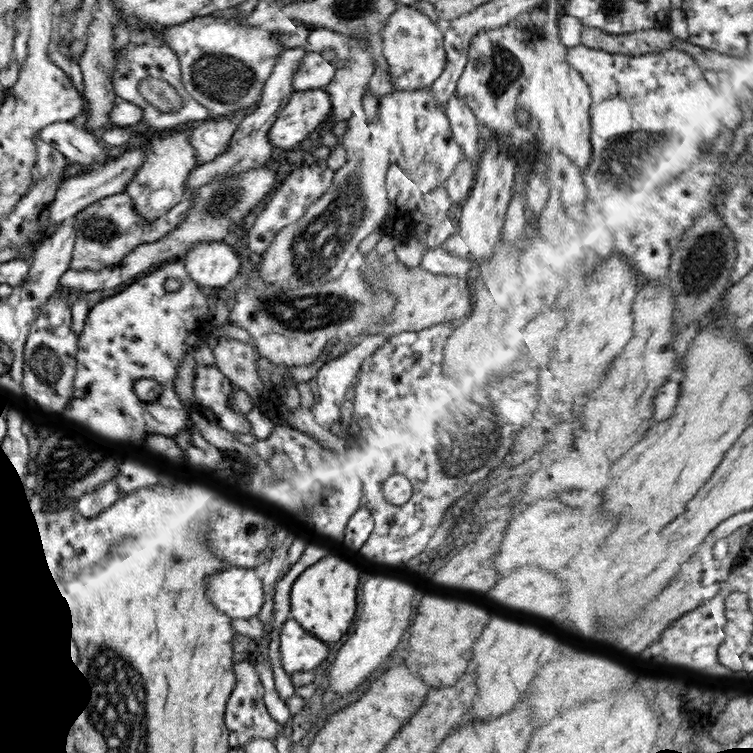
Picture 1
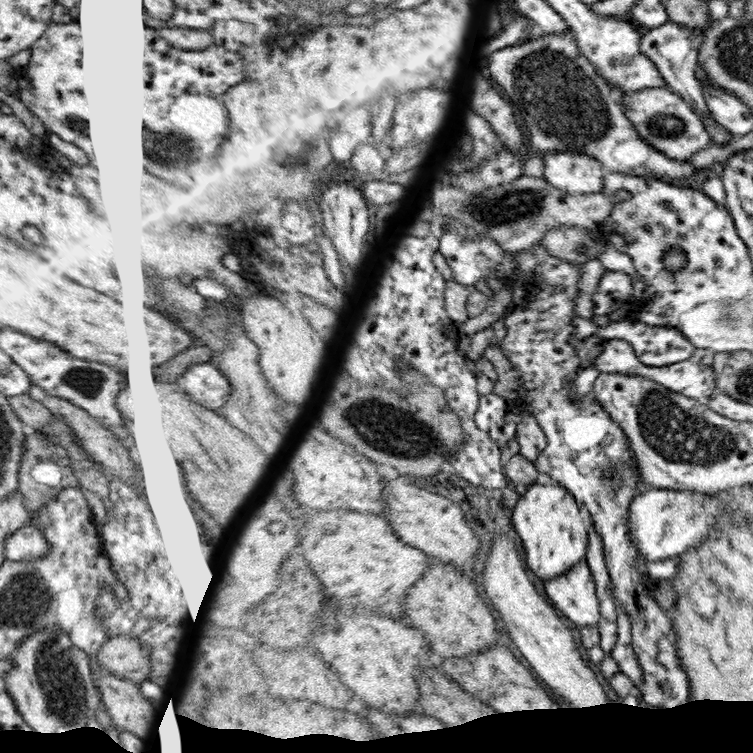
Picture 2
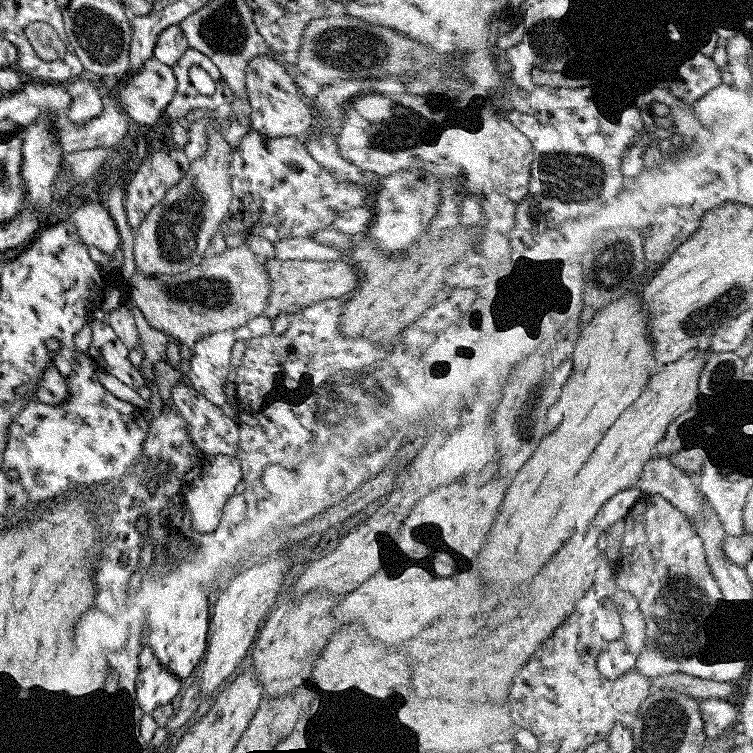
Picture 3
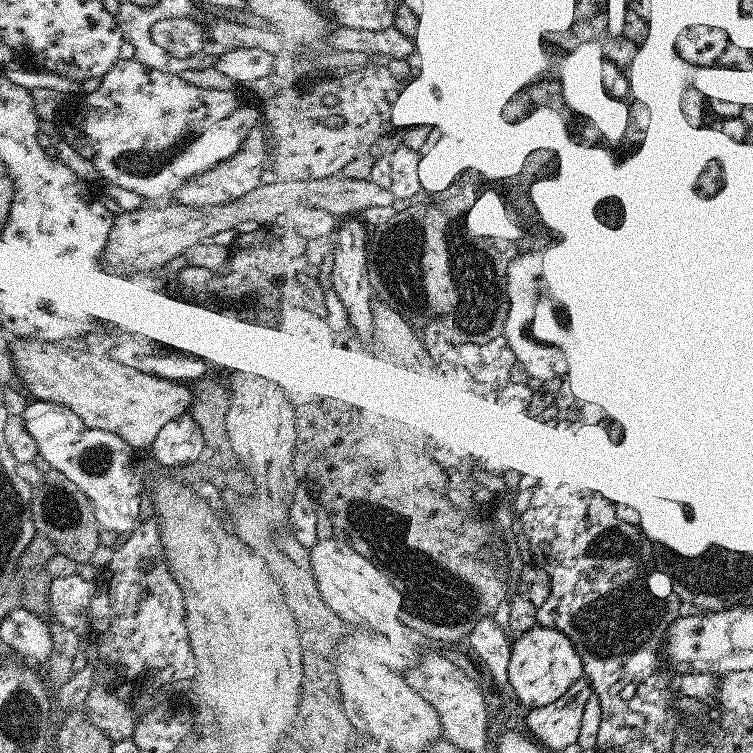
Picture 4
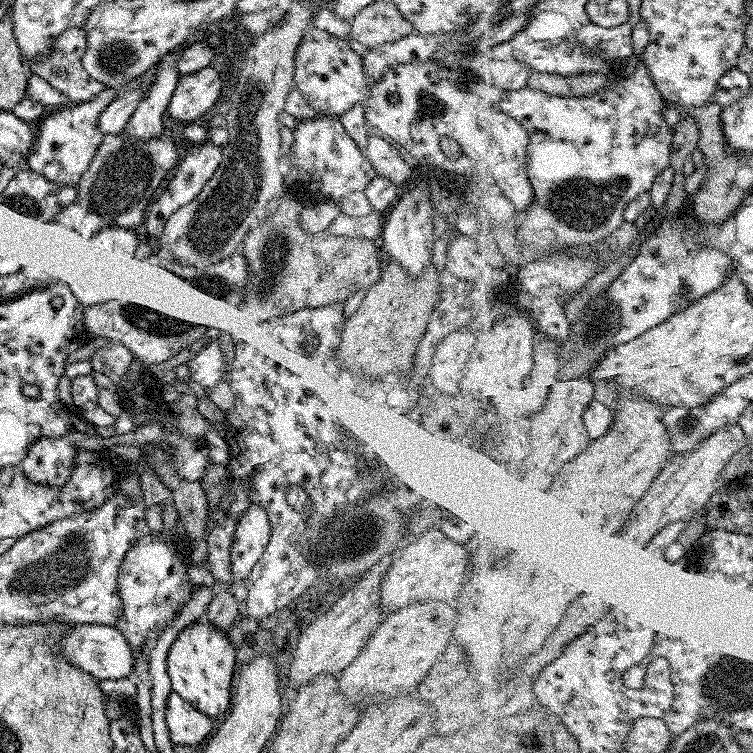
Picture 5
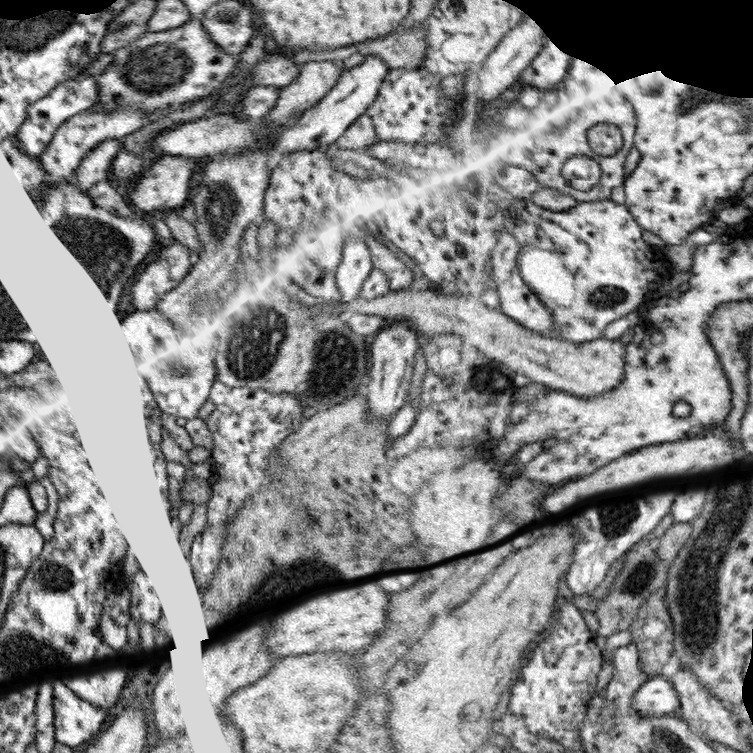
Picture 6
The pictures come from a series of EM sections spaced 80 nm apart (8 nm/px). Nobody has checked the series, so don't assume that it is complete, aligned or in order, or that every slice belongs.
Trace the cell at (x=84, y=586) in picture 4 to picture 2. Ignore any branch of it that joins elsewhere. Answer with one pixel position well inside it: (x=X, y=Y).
(x=62, y=589)

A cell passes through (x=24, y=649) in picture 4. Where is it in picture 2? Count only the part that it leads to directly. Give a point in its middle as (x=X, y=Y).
(x=26, y=543)

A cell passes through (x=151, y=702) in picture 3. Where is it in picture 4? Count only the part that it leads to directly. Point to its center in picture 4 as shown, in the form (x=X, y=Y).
(x=560, y=723)

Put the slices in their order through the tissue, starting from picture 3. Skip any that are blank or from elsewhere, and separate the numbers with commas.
3, 1, 5, 2, 6, 4

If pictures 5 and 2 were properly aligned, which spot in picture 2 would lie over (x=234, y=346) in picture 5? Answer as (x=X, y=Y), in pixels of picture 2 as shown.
(x=427, y=245)

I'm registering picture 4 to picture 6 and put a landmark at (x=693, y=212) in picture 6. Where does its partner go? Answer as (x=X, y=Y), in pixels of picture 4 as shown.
(x=41, y=54)

